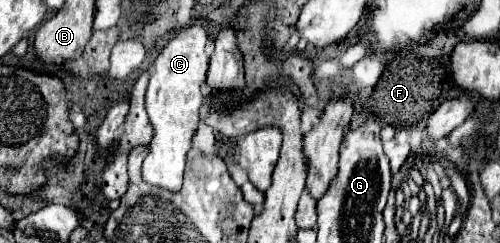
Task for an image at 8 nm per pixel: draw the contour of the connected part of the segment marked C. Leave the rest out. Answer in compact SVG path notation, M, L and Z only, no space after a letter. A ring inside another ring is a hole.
M199 20L179 28L159 52L145 94L145 108L155 128L155 136L149 144L151 152L143 162L143 180L171 192L181 190L187 152L191 148L191 138L199 124L199 108L203 104L201 86L205 82L209 66L209 56L205 52L207 38L209 34Z

